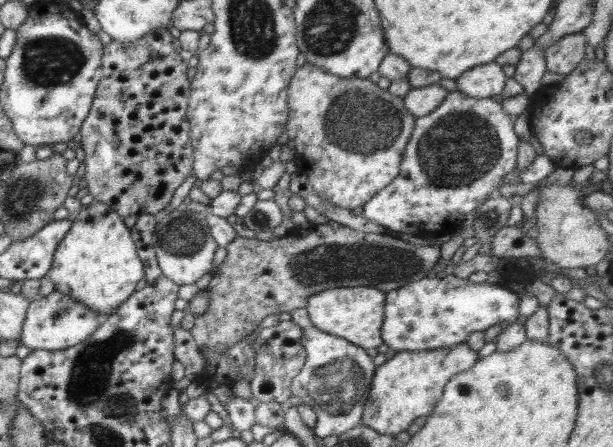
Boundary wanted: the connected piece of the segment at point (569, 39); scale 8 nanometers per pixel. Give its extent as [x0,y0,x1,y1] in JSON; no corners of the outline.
[544,31,586,76]

